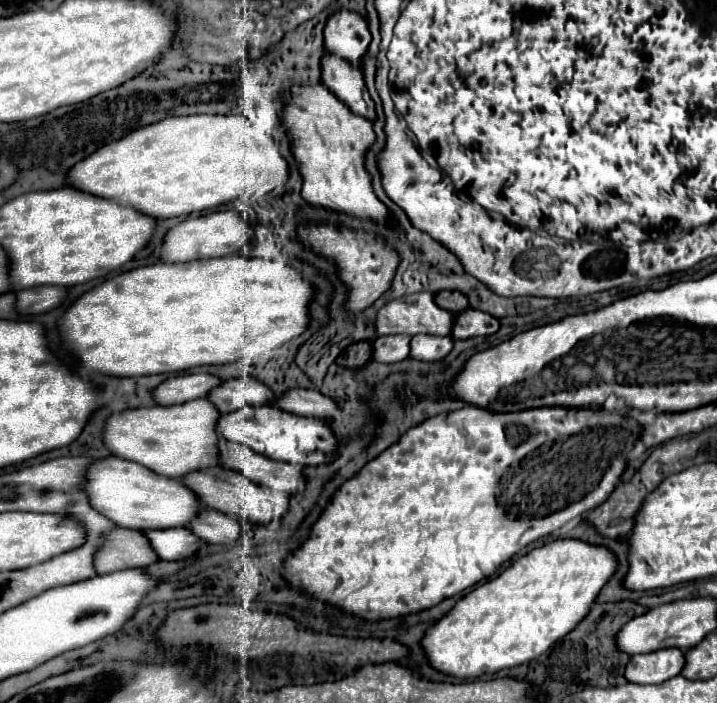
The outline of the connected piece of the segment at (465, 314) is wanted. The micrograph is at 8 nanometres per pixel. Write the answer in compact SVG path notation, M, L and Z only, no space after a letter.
M464 309L462 313L456 315L450 335L454 339L470 339L470 337L478 337L478 335L484 337L484 335L496 333L498 327L500 327L500 323L492 315L488 315L484 311L476 311L476 309Z

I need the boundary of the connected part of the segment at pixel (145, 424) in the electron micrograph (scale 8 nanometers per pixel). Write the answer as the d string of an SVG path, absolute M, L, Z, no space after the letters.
M194 399L194 401L186 401L174 407L138 407L138 409L126 409L120 413L114 413L106 419L104 425L104 433L102 433L102 441L104 447L128 461L140 463L148 469L152 469L154 473L160 473L164 477L176 477L180 479L182 475L190 473L190 469L206 469L206 465L218 465L218 449L214 449L214 445L218 445L220 437L218 433L214 433L214 425L218 423L218 411L214 409L214 405L210 405L210 401L206 399Z

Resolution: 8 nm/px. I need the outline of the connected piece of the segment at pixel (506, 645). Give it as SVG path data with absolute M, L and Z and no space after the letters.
M560 539L544 547L532 549L528 555L514 561L498 577L478 585L474 591L466 593L456 605L434 625L430 625L420 641L424 655L432 669L458 677L458 679L476 679L482 675L494 675L502 669L518 667L542 655L558 637L564 637L586 617L594 599L598 597L604 583L616 571L616 557L606 547L588 545L574 539Z

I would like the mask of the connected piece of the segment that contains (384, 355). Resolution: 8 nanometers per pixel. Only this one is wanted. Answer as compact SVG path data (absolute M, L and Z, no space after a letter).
M384 335L372 341L372 361L396 363L406 359L410 353L410 337L406 335Z

